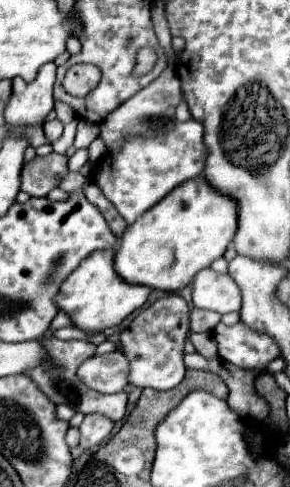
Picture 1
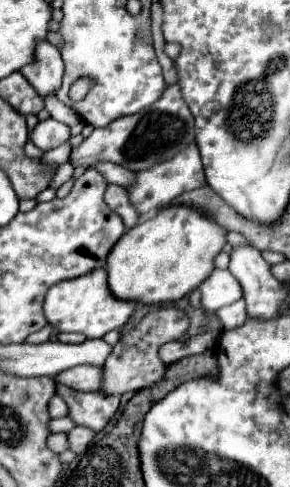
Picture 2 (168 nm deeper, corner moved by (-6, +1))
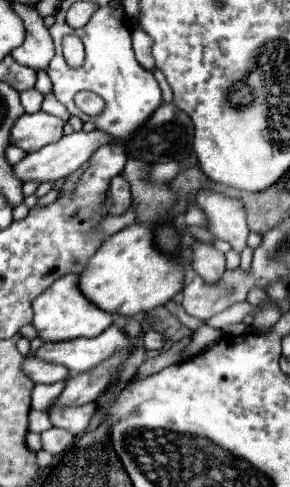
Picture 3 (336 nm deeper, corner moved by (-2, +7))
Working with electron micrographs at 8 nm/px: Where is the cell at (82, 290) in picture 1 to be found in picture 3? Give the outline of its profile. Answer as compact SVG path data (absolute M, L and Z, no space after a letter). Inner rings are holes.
M67 274L55 280L43 294L33 300L33 328L43 342L63 342L75 338L93 338L99 336L105 328L111 326L111 314L99 310L95 304L87 302L87 298L77 288L77 274Z

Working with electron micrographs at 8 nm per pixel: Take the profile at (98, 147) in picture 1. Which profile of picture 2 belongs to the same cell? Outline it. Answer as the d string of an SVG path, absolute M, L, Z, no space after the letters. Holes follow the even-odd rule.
M99 162L95 164L95 168L107 178L107 182L111 184L121 184L121 186L129 186L133 172L129 172L127 168L121 168L119 164L107 164L107 162Z

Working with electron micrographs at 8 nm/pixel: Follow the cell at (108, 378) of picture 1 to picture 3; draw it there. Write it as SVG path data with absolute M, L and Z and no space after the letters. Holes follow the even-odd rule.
M25 356L21 370L25 376L29 376L33 382L43 382L43 384L51 384L51 382L59 382L65 376L69 376L67 368L63 368L61 364L51 364L45 362L37 356Z

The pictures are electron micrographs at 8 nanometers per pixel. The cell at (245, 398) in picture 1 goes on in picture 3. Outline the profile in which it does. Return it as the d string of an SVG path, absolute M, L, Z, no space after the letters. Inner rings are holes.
M147 330L141 334L141 340L143 340L143 348L145 350L161 350L165 346L165 338L163 334L155 332L155 330Z

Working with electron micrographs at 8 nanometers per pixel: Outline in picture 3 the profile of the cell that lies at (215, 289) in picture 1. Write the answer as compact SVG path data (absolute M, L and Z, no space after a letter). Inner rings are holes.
M193 240L189 248L191 248L191 268L211 284L213 280L219 280L219 276L225 272L225 254L219 252L213 244L199 240Z

